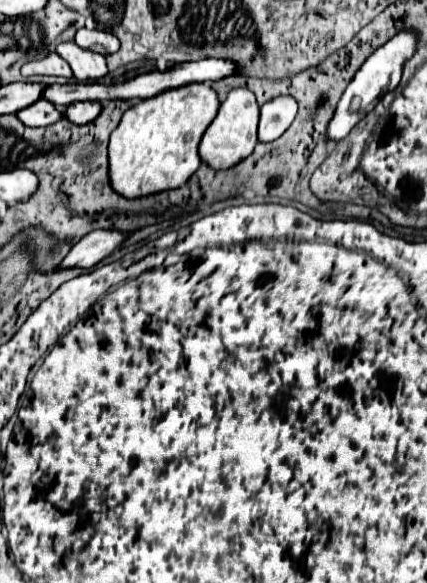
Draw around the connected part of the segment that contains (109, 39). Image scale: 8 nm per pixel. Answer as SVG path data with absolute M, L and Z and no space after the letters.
M80 29L76 33L76 45L86 49L86 51L94 51L100 55L112 55L120 49L120 41L116 35L108 33L108 31L96 31L96 29Z

